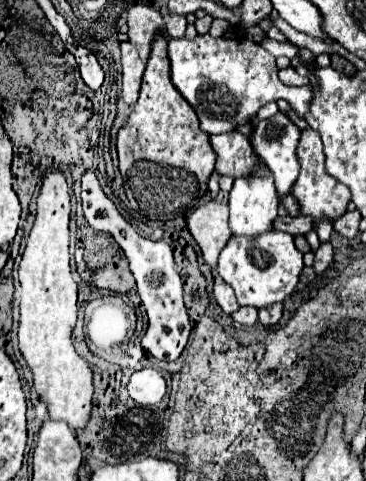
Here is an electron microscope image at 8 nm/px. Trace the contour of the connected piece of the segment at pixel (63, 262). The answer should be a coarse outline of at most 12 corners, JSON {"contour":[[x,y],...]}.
{"contour":[[61,169],[19,263],[19,349],[51,419],[81,431],[93,373],[77,283]]}

